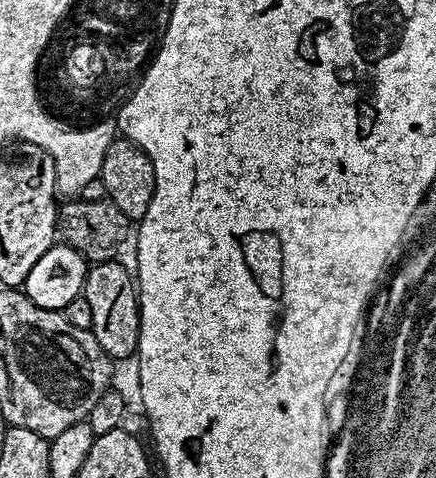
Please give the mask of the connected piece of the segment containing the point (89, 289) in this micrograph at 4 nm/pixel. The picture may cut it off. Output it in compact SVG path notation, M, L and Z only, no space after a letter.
M118 260L93 263L86 271L86 283L82 285L81 293L81 297L88 300L92 312L92 324L89 331L111 360L135 354L140 336L136 278L131 271L129 274L120 263L121 261Z

